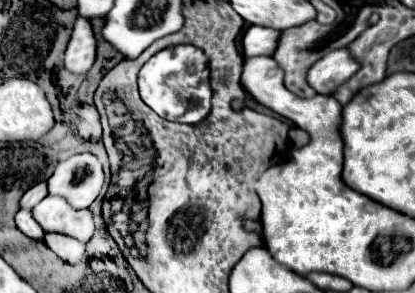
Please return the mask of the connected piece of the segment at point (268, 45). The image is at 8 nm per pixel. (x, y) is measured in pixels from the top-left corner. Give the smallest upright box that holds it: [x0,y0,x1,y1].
[241,25,279,55]

